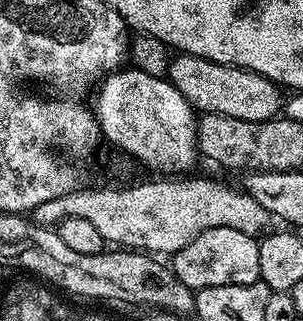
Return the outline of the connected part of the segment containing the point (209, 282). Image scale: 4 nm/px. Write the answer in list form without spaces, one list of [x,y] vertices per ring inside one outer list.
[[[231,227],[208,229],[197,235],[191,243],[184,245],[184,249],[174,252],[172,270],[174,276],[184,281],[184,285],[188,285],[195,293],[205,287],[216,285],[248,285],[259,282],[258,239]]]

